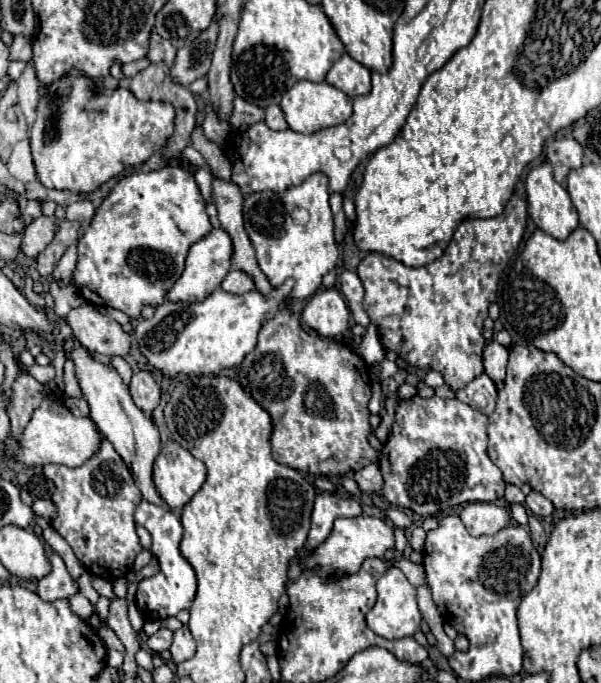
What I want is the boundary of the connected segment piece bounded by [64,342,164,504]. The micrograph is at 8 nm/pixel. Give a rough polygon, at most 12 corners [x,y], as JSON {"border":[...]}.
{"border":[[78,342],[74,362],[90,418],[148,502],[160,436],[114,366]]}

